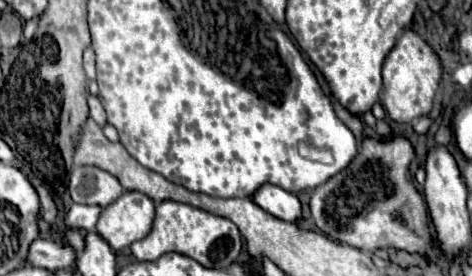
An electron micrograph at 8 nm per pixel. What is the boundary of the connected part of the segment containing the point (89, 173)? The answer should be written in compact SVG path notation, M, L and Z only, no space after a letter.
M73 167L69 195L75 203L107 207L123 195L121 183L99 167Z

